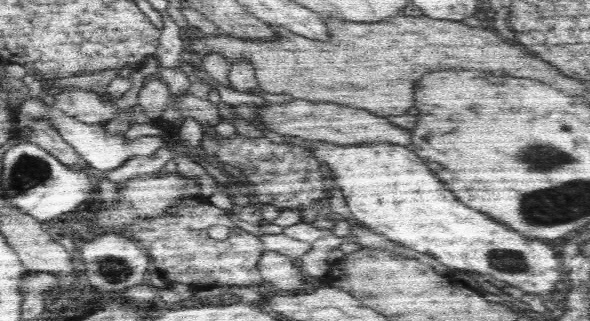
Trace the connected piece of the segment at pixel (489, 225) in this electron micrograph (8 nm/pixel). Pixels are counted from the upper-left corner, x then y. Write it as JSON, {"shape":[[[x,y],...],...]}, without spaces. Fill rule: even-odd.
{"shape":[[[288,135],[284,141],[314,151],[312,155],[318,162],[324,161],[334,171],[352,215],[390,241],[438,257],[442,265],[454,269],[488,273],[528,296],[546,299],[566,284],[560,257],[552,245],[528,239],[506,224],[460,203],[411,147],[390,143],[340,147]]]}

